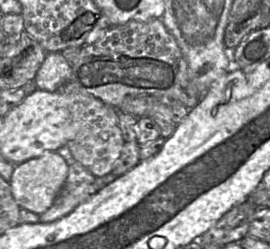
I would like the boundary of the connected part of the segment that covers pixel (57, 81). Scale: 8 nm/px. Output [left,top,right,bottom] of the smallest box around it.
[35,52,72,92]

